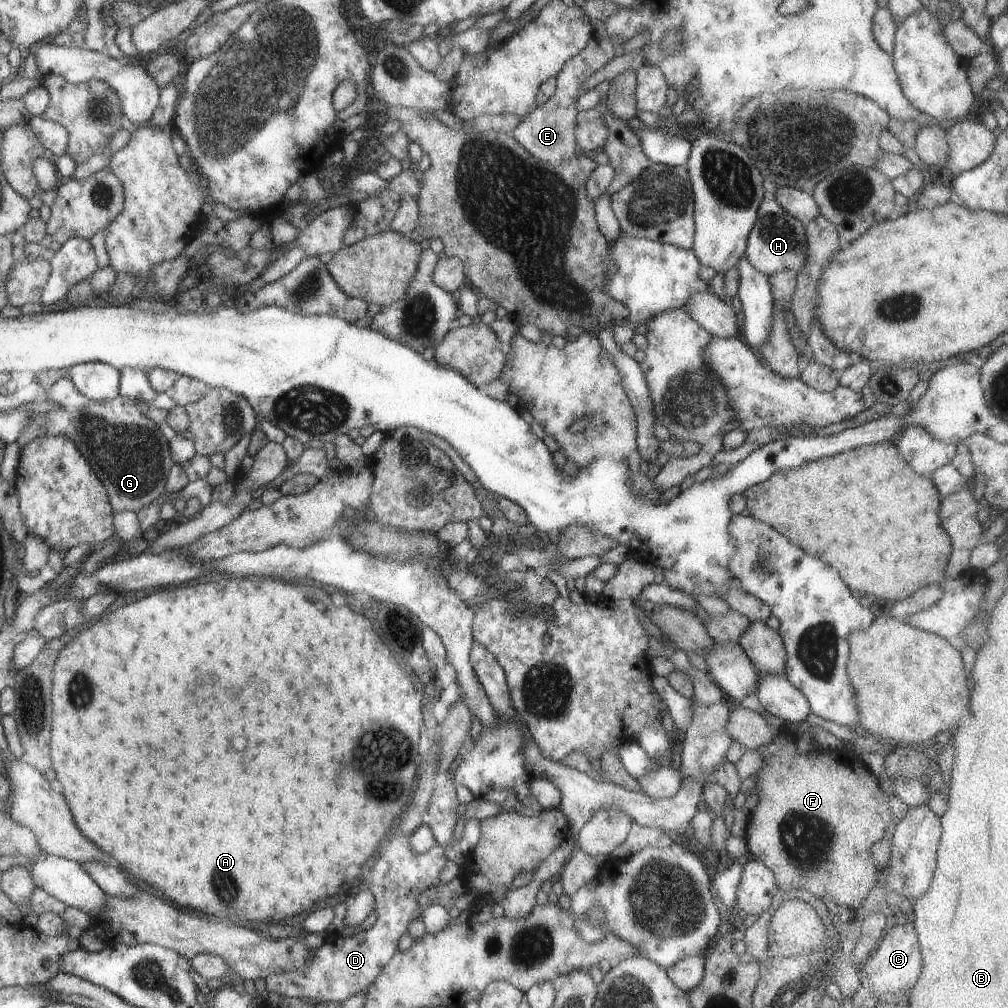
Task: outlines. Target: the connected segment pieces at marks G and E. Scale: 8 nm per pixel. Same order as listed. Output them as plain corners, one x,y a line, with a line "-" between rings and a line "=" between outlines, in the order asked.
64,377
57,380
52,386
49,386
47,395
47,401
51,400
51,402
55,402
61,408
47,413
31,412
32,416
29,423
21,430
21,433
15,440
19,448
39,435
62,435
70,439
87,462
90,470
101,482
102,488
106,491
112,512
129,510
137,513
144,507
147,507
153,500
162,499
164,485
173,461
168,448
168,438
164,435
163,427
160,427
143,415
145,407
141,406
137,400
123,398
120,395
104,402
88,400
85,396
79,395
73,389
70,380
=
592,34
587,45
572,58
569,58
555,78
555,92
541,106
529,112
523,120
509,132
509,136
517,142
530,156
543,163
557,163
567,157
578,153
574,142
574,129
576,115
579,111
575,109
576,98
580,96
580,84
592,73
600,70
609,60
614,58
613,46
608,36

